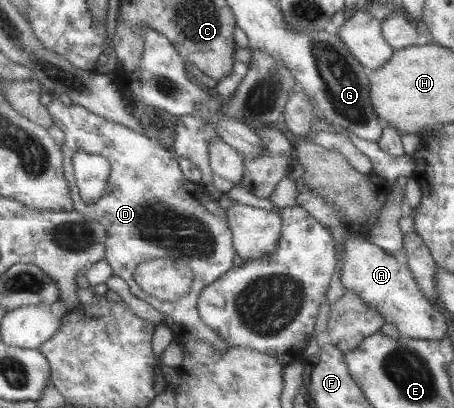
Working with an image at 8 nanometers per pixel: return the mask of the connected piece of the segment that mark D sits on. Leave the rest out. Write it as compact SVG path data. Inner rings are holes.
M54 96L47 104L56 120L56 126L64 132L62 145L65 155L65 174L71 187L75 209L86 219L107 228L106 260L112 264L114 274L127 281L131 293L149 303L164 316L165 323L176 334L190 334L190 340L204 340L222 354L231 346L228 341L203 321L199 301L203 291L234 269L234 258L238 251L227 209L210 195L202 183L187 180L180 164L164 145L148 138L132 128L110 122L100 114L94 114L85 106L72 102L66 106ZM78 152L105 156L110 160L112 176L103 199L88 204L81 198L77 185L73 159ZM156 258L184 260L194 272L190 293L178 302L165 302L147 294L136 282L135 274L139 264Z

